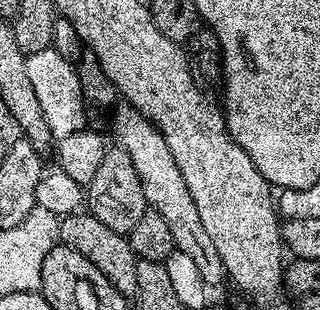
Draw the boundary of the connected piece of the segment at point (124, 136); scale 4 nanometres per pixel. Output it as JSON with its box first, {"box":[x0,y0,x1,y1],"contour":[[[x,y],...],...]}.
{"box":[114,103,227,286],"contour":[[[120,103],[114,112],[114,143],[123,148],[125,154],[129,154],[129,159],[133,162],[133,170],[137,170],[137,178],[141,178],[141,190],[145,190],[147,206],[157,210],[157,214],[165,218],[165,223],[169,225],[169,231],[173,234],[176,249],[189,254],[189,258],[197,262],[197,271],[201,274],[201,278],[205,278],[208,286],[224,283],[227,274],[225,266],[209,238],[209,233],[205,231],[205,226],[201,226],[197,205],[189,195],[185,178],[181,178],[181,170],[177,168],[177,162],[173,162],[173,153],[169,150],[169,146],[165,146],[165,138],[150,120],[146,120],[130,104]]]}

